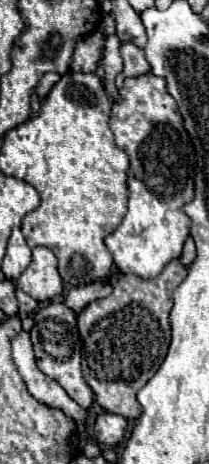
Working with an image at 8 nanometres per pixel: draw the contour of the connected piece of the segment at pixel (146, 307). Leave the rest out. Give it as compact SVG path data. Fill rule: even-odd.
M172 260L162 270L162 274L154 280L142 280L132 274L120 276L114 286L114 292L110 296L88 304L78 314L78 330L80 330L82 344L84 344L82 374L94 392L94 400L104 410L120 414L124 418L132 418L132 420L142 414L142 406L136 400L136 392L156 374L162 360L166 358L166 352L170 346L168 314L172 310L172 292L186 278L186 274L188 274L188 270L180 264L180 260Z

